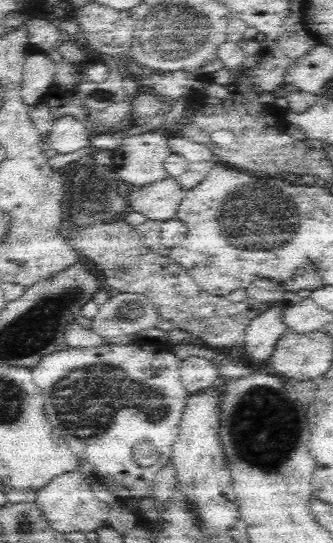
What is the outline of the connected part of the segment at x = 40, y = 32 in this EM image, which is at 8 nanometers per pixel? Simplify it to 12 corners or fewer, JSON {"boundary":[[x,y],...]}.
{"boundary":[[44,17],[24,22],[29,44],[39,46],[54,63],[62,61],[61,31]]}

